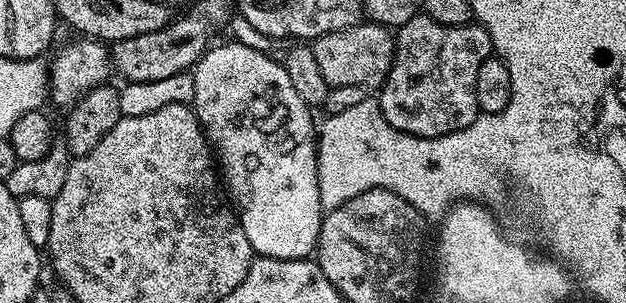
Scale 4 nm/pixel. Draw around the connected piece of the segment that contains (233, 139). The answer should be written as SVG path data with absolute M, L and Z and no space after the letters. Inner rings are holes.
M245 43L210 46L191 74L195 81L192 109L201 123L219 164L220 174L229 182L229 191L241 206L239 218L254 252L267 259L307 259L314 254L321 232L323 208L317 180L317 137L314 112L295 93L284 62L264 55Z

